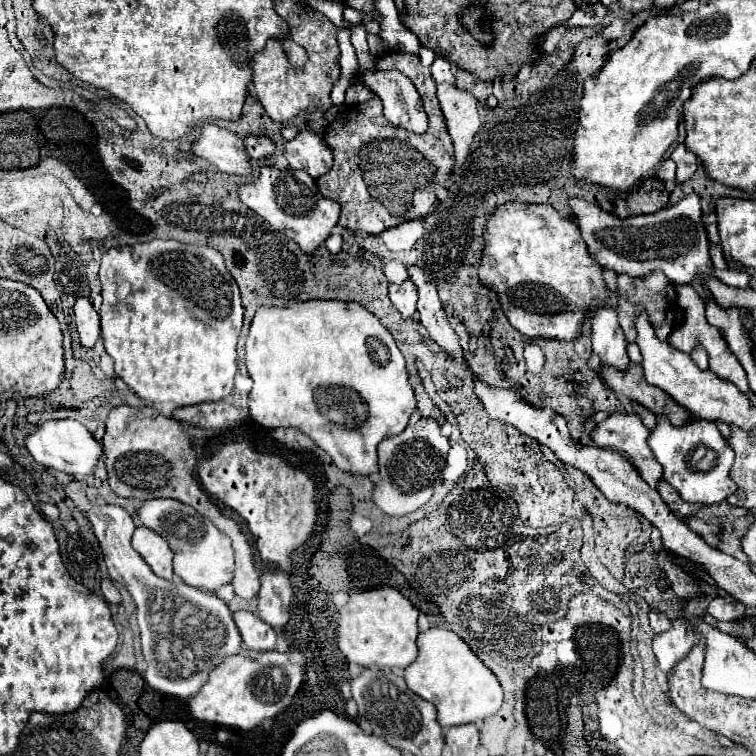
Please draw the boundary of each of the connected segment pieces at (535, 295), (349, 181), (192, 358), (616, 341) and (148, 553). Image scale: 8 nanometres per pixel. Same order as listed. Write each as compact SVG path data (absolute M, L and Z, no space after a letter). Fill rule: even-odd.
M522 202L504 204L488 220L484 240L486 248L478 270L480 280L482 284L494 288L506 318L524 336L554 338L566 342L578 340L582 336L582 324L590 308L610 298L610 290L602 278L602 266L590 258L578 226L570 218L562 218L552 206Z
M388 52L380 56L376 66L378 70L396 68L410 77L422 97L430 120L428 132L418 136L390 126L390 122L386 122L382 114L382 102L378 98L348 106L344 108L344 120L330 124L324 132L324 140L334 154L334 164L324 176L316 180L320 192L340 204L340 224L344 224L344 228L374 236L382 234L388 228L430 214L430 210L438 202L436 188L446 188L454 164L452 138L446 130L444 114L438 106L436 84L430 76L430 70L420 64L418 56L400 52ZM362 200L366 204L360 204Z
M150 240L144 244L112 248L102 256L100 282L104 298L100 308L104 348L114 360L116 376L140 398L148 402L171 401L178 406L190 406L216 402L232 392L238 370L236 342L244 320L244 308L238 284L226 270L218 250L176 240ZM172 276L180 276L180 280L172 282ZM188 282L202 282L202 286L208 288L188 288Z
M600 308L592 320L592 352L600 366L612 366L616 370L628 370L630 366L624 332L616 312L610 308Z
M138 526L132 536L132 546L144 558L144 562L152 568L152 572L156 576L172 580L172 576L174 576L172 574L172 556L174 554L160 534L156 534L144 526Z

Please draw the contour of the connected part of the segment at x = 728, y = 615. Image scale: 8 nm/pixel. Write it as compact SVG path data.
M718 594L708 598L708 614L714 616L718 622L732 622L738 618L736 606L732 606L732 602L728 602L726 598Z

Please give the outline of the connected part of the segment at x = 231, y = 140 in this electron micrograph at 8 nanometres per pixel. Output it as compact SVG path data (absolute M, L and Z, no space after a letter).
M204 124L200 138L192 146L196 156L210 160L218 170L252 178L250 156L246 154L244 140L216 124Z

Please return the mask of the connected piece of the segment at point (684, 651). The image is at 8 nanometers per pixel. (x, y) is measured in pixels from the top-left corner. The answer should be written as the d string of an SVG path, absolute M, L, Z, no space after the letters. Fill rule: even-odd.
M676 620L674 626L664 632L664 634L658 634L654 644L652 644L652 650L656 654L656 660L660 664L660 670L670 676L674 666L688 656L688 652L696 646L696 640L694 636L688 634L686 630L686 620Z

